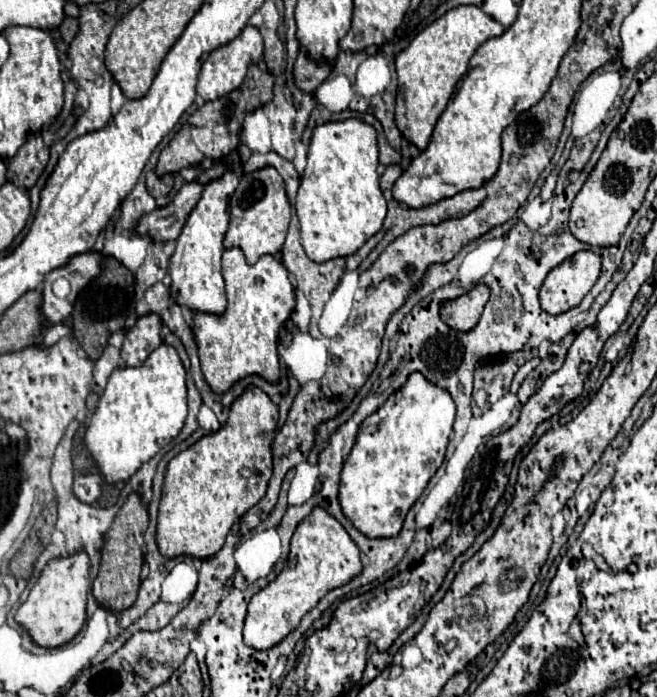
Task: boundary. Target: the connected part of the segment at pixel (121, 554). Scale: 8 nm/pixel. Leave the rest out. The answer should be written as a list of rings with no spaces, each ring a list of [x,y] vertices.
[[[133,492],[127,496],[125,504],[117,512],[111,528],[105,534],[105,546],[101,550],[101,570],[93,582],[93,596],[101,606],[113,612],[129,608],[137,598],[137,590],[141,584],[141,566],[143,566],[141,534],[145,532],[147,524],[149,524],[149,514],[143,506],[143,500],[139,494]]]

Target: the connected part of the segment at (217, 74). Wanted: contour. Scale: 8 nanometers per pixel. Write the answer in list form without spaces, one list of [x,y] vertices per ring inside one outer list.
[[[247,24],[237,38],[233,38],[231,42],[219,46],[217,50],[213,50],[209,54],[209,58],[205,60],[205,64],[201,68],[201,74],[199,74],[197,94],[203,100],[215,100],[219,96],[229,94],[231,90],[241,86],[241,82],[245,78],[245,72],[247,72],[247,66],[251,62],[261,62],[261,58],[263,58],[263,38],[261,38],[261,34],[255,26]]]

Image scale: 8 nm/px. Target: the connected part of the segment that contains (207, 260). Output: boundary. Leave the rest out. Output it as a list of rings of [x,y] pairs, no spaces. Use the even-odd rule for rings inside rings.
[[[225,172],[219,180],[205,184],[203,194],[187,222],[177,236],[177,246],[169,258],[169,276],[171,276],[171,296],[177,304],[185,304],[195,312],[215,312],[223,314],[225,310],[225,284],[221,276],[221,254],[223,254],[223,236],[227,232],[229,214],[227,202],[229,194],[235,192],[239,176],[235,172]]]

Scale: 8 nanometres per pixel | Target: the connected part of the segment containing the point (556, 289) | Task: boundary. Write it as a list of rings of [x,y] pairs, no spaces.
[[[581,250],[563,260],[547,274],[539,290],[539,304],[549,314],[561,314],[577,306],[601,274],[601,258],[591,250]]]

